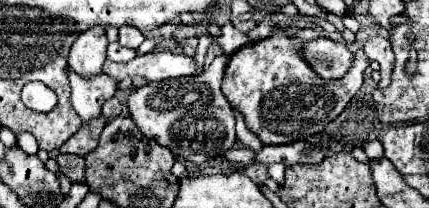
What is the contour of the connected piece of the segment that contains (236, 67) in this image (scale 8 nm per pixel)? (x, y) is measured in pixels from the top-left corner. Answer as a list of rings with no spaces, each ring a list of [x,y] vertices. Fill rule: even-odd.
[[[277,28],[273,36],[249,42],[233,52],[221,86],[225,98],[243,112],[247,128],[257,134],[263,144],[289,144],[323,132],[359,92],[363,72],[369,66],[369,58],[363,52],[357,52],[355,64],[349,68],[347,76],[339,80],[323,80],[303,56],[305,44],[323,34],[313,28],[299,28],[295,36],[283,32],[283,28]]]

